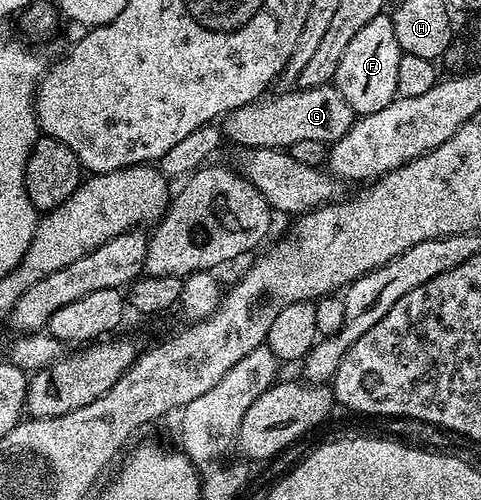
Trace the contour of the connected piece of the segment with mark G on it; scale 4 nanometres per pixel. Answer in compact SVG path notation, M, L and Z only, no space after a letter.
M317 86L316 88L291 88L276 94L276 98L249 102L232 112L223 114L220 129L227 143L235 142L235 147L251 150L252 148L272 148L286 150L300 140L320 140L333 144L340 140L352 128L355 120L354 109L344 100L337 86Z

